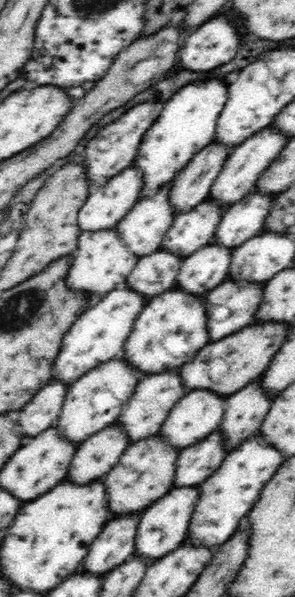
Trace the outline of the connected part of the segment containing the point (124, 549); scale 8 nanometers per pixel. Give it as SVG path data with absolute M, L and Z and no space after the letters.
M142 513L113 517L93 540L81 570L91 575L106 576L135 555L135 536Z

